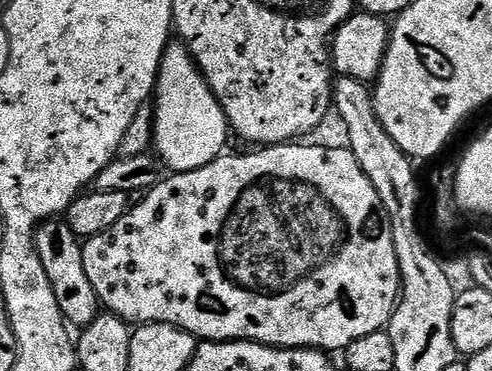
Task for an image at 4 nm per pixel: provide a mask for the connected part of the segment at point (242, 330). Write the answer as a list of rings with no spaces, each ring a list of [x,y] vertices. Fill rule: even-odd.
[[[301,142],[292,143],[275,143],[273,145],[263,146],[261,149],[250,149],[247,155],[230,155],[231,153],[223,153],[217,159],[213,159],[208,165],[204,165],[200,169],[192,169],[191,171],[180,171],[171,174],[169,177],[163,178],[155,187],[150,188],[141,196],[142,199],[138,204],[131,206],[124,217],[120,217],[120,221],[116,221],[116,225],[112,225],[112,229],[108,229],[104,233],[100,233],[96,237],[85,240],[82,243],[84,270],[88,280],[92,283],[92,288],[99,297],[101,306],[105,308],[109,314],[117,315],[120,319],[125,319],[131,325],[141,325],[144,323],[167,323],[173,327],[184,329],[188,334],[194,336],[198,341],[233,341],[235,339],[248,339],[255,343],[263,343],[269,347],[313,347],[321,349],[327,353],[345,352],[348,345],[352,345],[352,341],[356,341],[356,337],[368,337],[368,333],[376,333],[383,330],[389,324],[390,318],[394,316],[394,309],[398,306],[398,300],[402,293],[402,274],[400,273],[400,265],[398,264],[398,254],[394,248],[394,238],[392,237],[392,225],[390,218],[386,215],[384,205],[380,201],[380,197],[376,193],[376,189],[372,185],[372,181],[368,181],[368,177],[364,173],[364,169],[360,169],[360,161],[356,161],[356,157],[351,153],[349,146],[342,147],[302,147]]]

